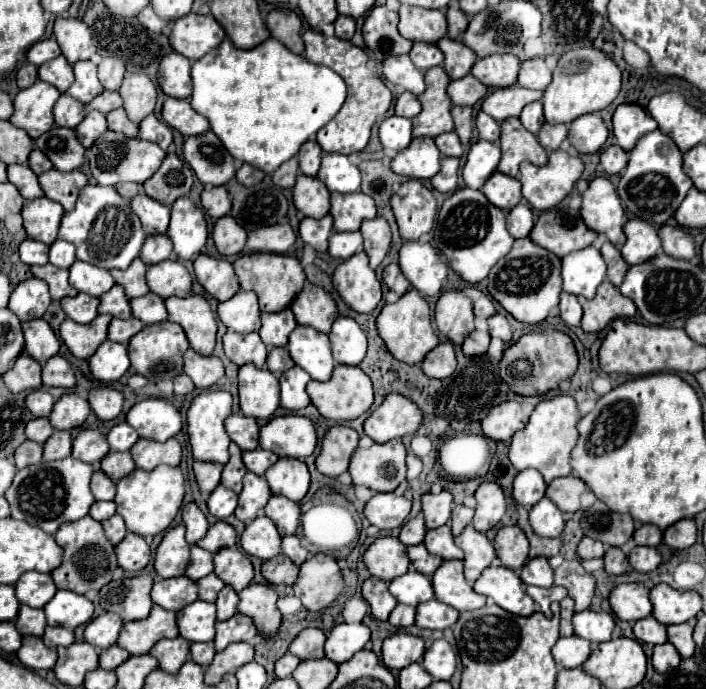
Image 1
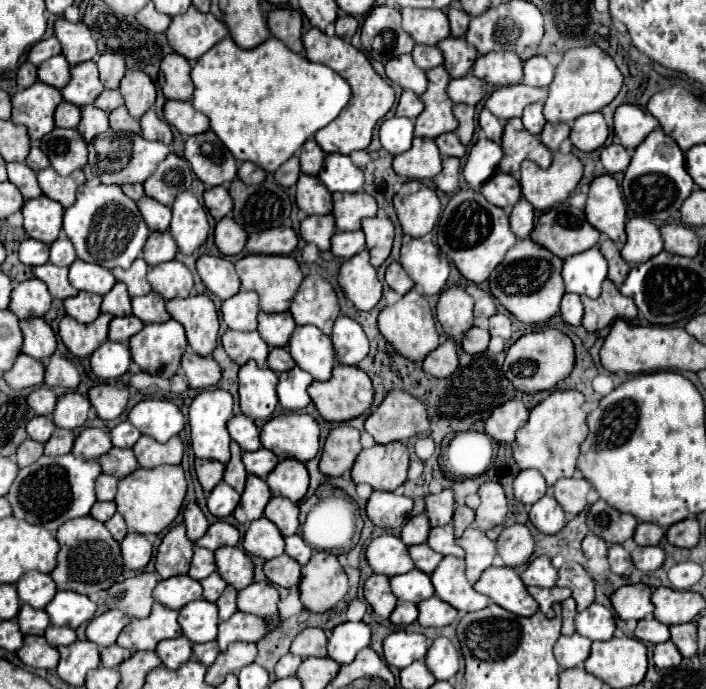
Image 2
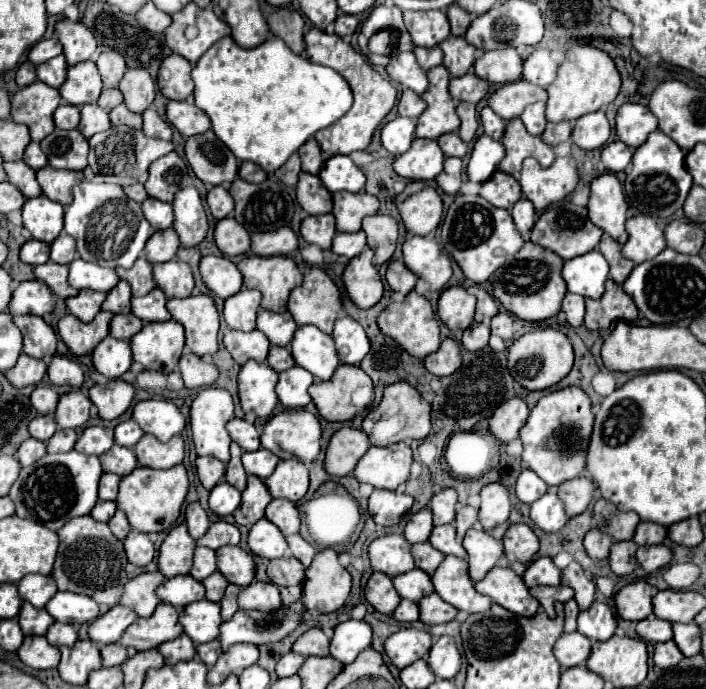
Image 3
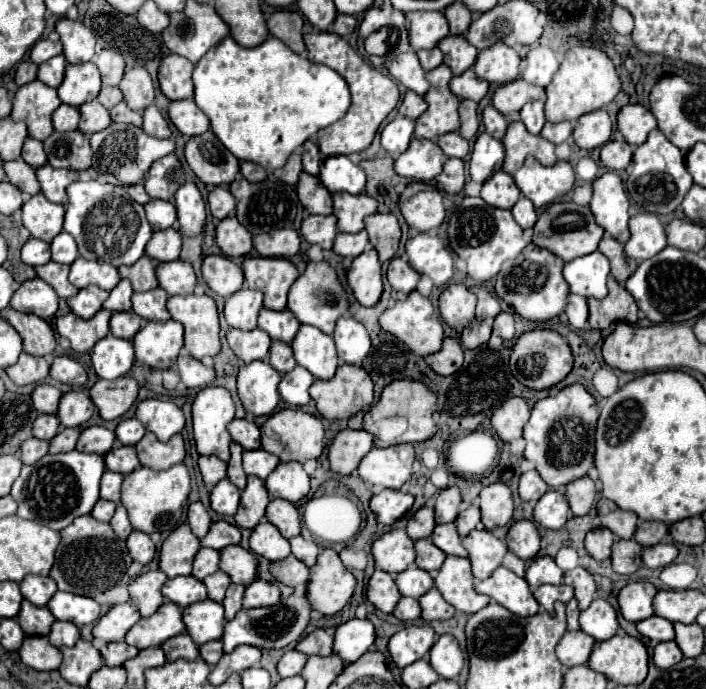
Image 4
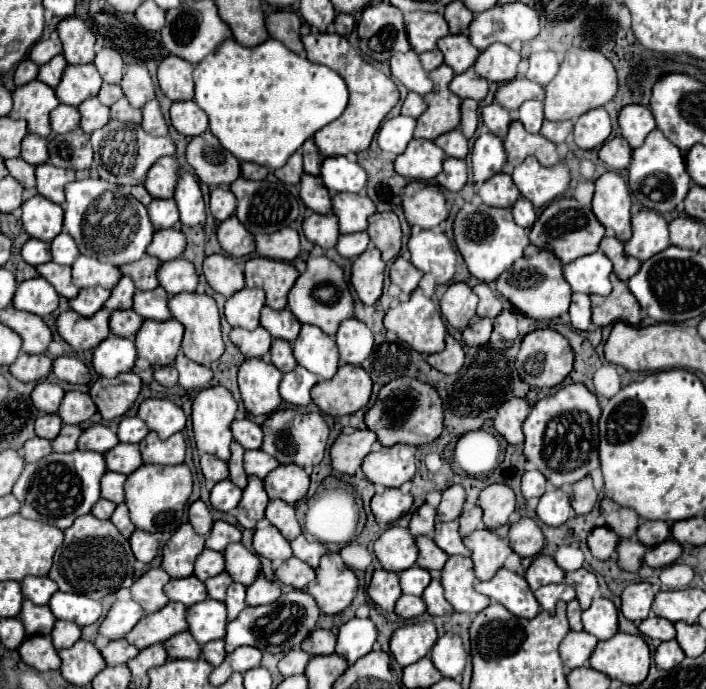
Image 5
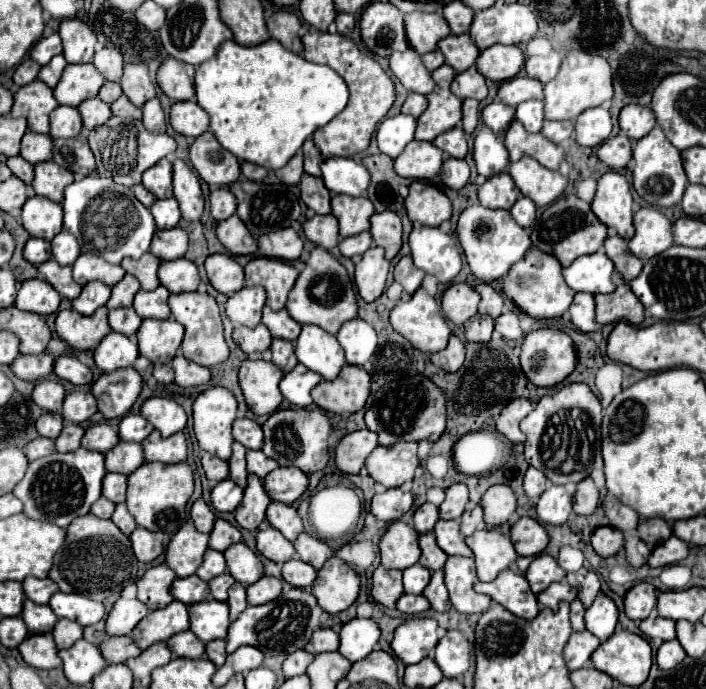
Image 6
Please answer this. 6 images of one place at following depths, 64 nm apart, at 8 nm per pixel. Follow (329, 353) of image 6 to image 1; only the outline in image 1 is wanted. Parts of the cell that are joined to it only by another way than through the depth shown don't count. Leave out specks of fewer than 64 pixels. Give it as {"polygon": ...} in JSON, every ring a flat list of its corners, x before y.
{"polygon":[[296,326,288,338,288,352,292,360,304,368,314,380,328,380,334,370,334,358,330,352,330,340,326,334,312,326]]}

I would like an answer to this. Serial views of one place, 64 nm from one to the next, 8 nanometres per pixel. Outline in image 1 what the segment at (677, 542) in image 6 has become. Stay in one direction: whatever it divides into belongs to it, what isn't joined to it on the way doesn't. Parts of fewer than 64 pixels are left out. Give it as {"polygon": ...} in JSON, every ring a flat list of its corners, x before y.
{"polygon":[[636,546,630,554,628,554,628,562,636,572,652,572,658,568,660,564,660,552,656,548,648,548,648,546]]}

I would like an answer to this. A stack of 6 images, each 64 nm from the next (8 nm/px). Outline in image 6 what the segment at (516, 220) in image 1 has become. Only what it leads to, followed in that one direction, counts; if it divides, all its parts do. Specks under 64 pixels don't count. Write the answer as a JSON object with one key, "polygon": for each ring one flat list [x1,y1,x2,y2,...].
{"polygon":[[520,196,520,198,516,200,516,204,512,206,510,212,512,212,514,220,516,220,522,228,528,228,528,226,534,224,534,218,536,218,536,206,532,204,530,198]]}

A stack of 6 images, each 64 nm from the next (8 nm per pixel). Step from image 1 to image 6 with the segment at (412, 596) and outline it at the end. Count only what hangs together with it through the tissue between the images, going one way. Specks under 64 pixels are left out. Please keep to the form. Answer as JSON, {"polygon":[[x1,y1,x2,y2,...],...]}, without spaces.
{"polygon":[[416,564,408,570,404,570,404,592,422,594,422,590,428,586,428,582,430,582,430,572,424,566]]}

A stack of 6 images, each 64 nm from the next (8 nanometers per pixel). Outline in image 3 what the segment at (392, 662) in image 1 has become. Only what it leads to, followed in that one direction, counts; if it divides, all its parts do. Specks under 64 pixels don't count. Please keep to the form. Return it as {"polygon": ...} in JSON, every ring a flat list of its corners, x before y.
{"polygon":[[402,628,386,638,384,650,390,658,390,662,396,668,406,668,412,662,424,658,432,646,430,634,416,628]]}

